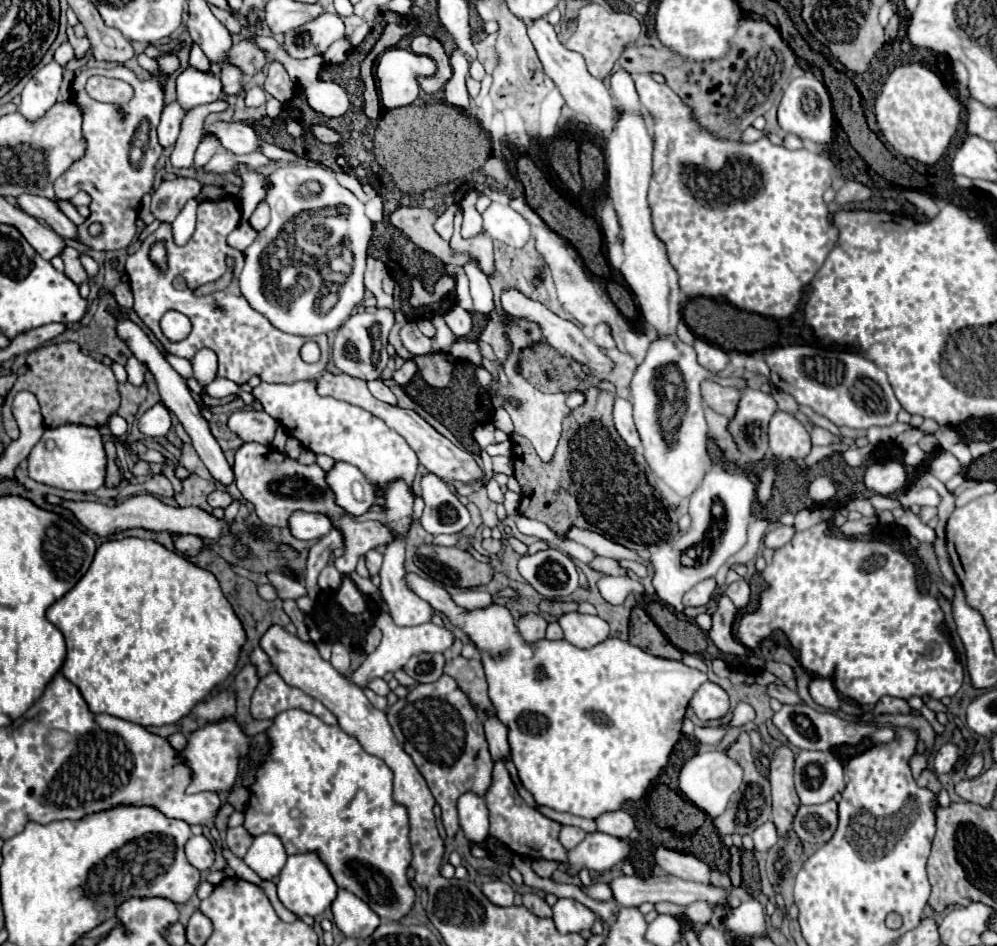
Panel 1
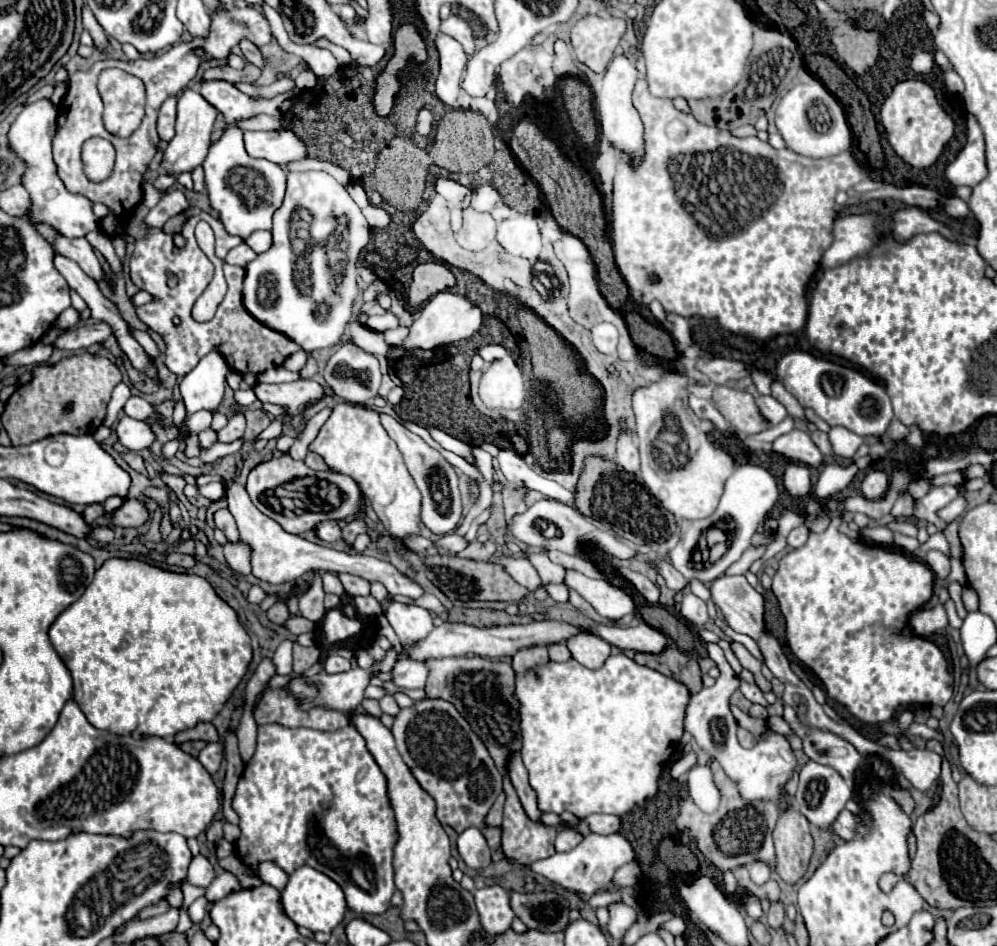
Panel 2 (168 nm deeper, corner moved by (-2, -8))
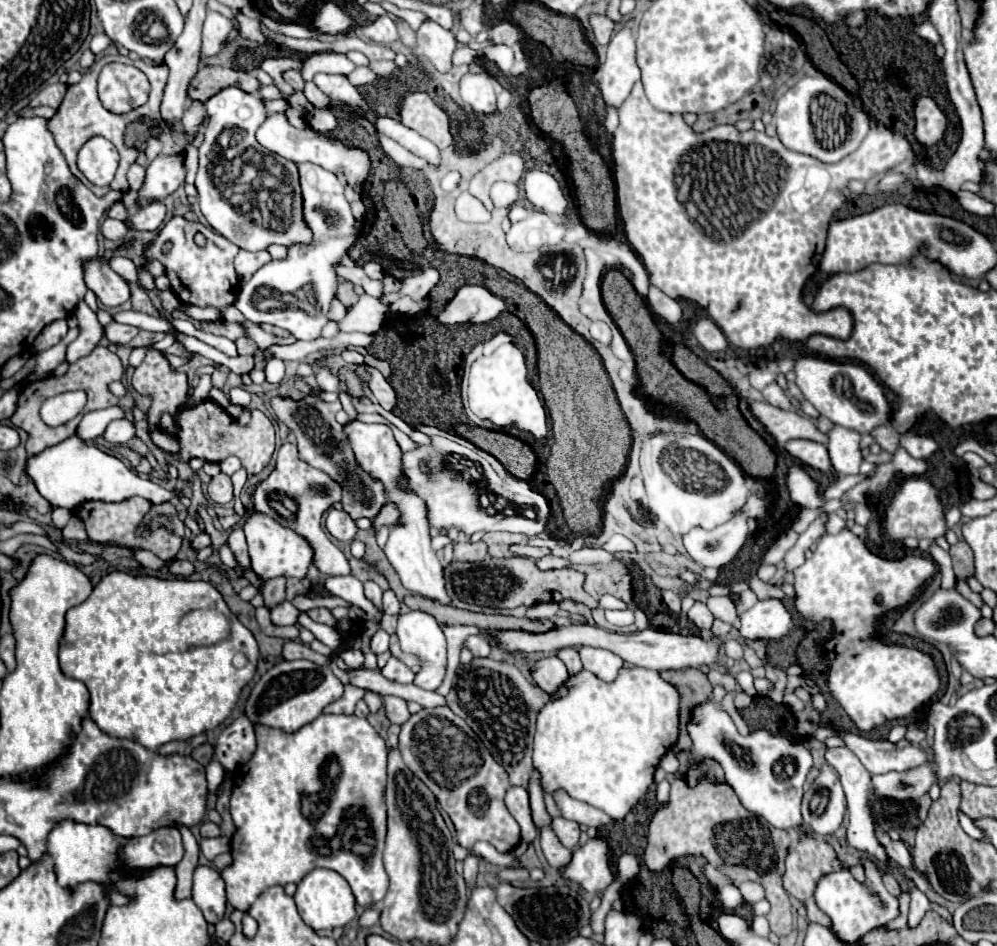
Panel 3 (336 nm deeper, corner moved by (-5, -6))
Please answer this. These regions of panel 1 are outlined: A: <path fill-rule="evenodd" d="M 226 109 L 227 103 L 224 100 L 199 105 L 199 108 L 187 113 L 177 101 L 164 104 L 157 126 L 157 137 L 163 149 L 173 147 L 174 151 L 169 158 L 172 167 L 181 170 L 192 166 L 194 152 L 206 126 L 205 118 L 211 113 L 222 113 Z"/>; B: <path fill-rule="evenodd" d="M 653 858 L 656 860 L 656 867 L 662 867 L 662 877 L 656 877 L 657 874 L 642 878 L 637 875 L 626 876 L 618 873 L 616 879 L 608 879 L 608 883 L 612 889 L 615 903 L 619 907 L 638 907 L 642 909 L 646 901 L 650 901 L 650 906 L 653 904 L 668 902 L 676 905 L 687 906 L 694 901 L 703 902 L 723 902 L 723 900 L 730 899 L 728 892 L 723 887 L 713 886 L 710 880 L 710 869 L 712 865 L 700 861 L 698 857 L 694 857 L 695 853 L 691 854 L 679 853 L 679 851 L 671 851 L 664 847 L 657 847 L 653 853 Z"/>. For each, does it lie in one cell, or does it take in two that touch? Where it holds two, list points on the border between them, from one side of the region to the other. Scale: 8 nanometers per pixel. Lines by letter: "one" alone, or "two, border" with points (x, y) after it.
A: two, border (186, 113), (180, 123), (180, 130), (173, 146)
B: two, border (662, 873), (669, 873), (684, 880), (692, 880), (696, 883), (712, 886)

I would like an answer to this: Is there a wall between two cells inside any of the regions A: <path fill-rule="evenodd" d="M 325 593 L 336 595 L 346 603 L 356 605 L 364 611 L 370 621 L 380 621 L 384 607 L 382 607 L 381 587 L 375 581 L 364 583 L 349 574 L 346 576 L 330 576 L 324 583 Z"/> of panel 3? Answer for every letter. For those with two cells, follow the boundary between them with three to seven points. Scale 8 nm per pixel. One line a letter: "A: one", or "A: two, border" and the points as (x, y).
A: two, border (364, 583), (364, 596), (381, 613)

